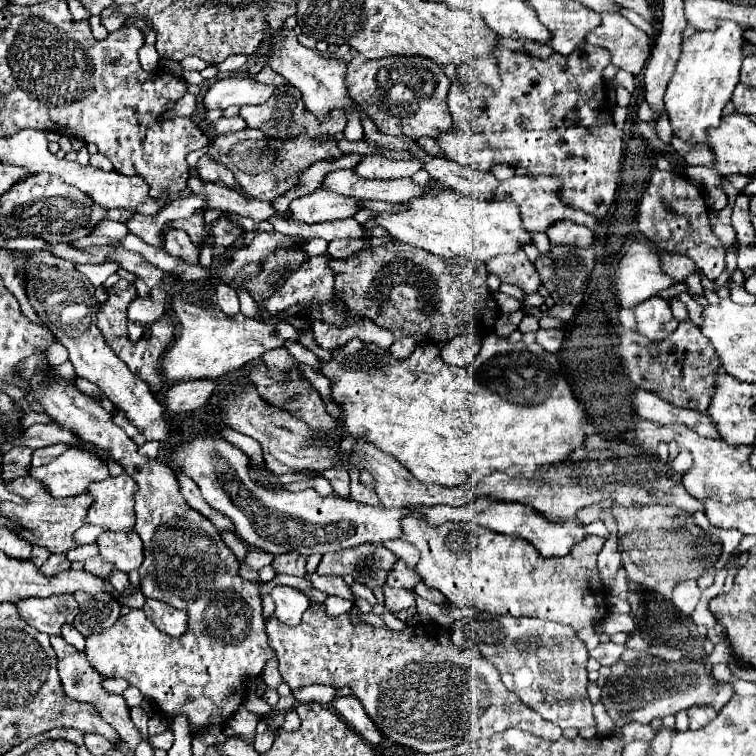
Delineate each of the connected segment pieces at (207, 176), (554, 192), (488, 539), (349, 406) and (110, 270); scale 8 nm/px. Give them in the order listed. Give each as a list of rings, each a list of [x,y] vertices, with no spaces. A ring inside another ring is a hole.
[[[202,156],[198,160],[198,176],[202,176],[208,182],[222,182],[228,188],[236,188],[236,178],[230,170],[226,170],[226,166],[222,166],[220,162],[214,162],[206,156]]]
[[[512,176],[508,180],[502,180],[498,184],[498,188],[494,190],[494,200],[506,200],[506,202],[514,202],[520,208],[520,216],[522,216],[522,224],[524,230],[528,232],[546,232],[546,226],[550,226],[550,222],[558,222],[558,220],[572,220],[578,222],[590,230],[598,228],[598,218],[582,212],[582,210],[574,210],[572,206],[564,204],[562,200],[558,200],[558,180],[556,178],[528,178],[528,176]]]
[[[420,510],[406,514],[402,520],[402,536],[400,540],[416,546],[420,550],[420,562],[416,564],[416,572],[422,582],[430,588],[440,590],[454,606],[458,608],[478,608],[488,614],[508,614],[508,616],[530,616],[544,618],[552,622],[560,622],[572,626],[574,630],[582,630],[586,626],[594,626],[606,612],[606,592],[602,590],[602,582],[598,582],[596,554],[604,546],[604,538],[586,536],[582,544],[574,546],[568,556],[562,558],[542,558],[534,552],[534,546],[524,538],[512,538],[506,534],[492,532],[478,524],[468,522],[444,522],[440,526],[430,526],[426,516]]]
[[[486,334],[482,352],[474,362],[458,368],[446,364],[440,356],[440,348],[430,342],[420,342],[408,358],[398,360],[390,350],[354,338],[342,348],[332,350],[332,360],[320,360],[320,372],[332,384],[332,400],[342,408],[342,454],[352,456],[356,442],[364,440],[398,458],[398,462],[402,462],[422,484],[458,486],[468,480],[478,482],[494,470],[510,476],[534,478],[538,476],[536,468],[566,460],[586,438],[582,426],[584,410],[560,374],[558,358],[538,344],[528,346],[524,342],[510,342]]]
[[[115,262],[105,264],[76,264],[76,269],[87,276],[93,286],[100,286],[110,275],[116,273],[120,267]]]

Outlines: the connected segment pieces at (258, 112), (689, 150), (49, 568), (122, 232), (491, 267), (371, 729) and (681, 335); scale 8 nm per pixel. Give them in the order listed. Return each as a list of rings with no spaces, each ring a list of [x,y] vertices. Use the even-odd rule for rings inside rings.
[[[284,84],[278,86],[274,90],[274,94],[258,106],[242,106],[240,108],[240,116],[246,120],[246,124],[250,128],[258,128],[262,130],[268,138],[280,138],[280,140],[288,140],[288,138],[296,138],[296,136],[310,136],[310,138],[320,138],[320,136],[332,136],[344,130],[346,126],[346,116],[342,114],[334,114],[336,122],[318,122],[314,118],[314,114],[310,114],[302,102],[302,94],[298,94],[298,88]]]
[[[676,134],[672,136],[670,146],[684,158],[686,164],[702,164],[702,166],[710,166],[710,162],[714,162],[714,158],[712,158],[708,146],[696,146],[696,144],[684,142],[684,140],[678,138]]]
[[[52,554],[52,556],[42,564],[42,574],[54,576],[54,574],[60,574],[62,570],[68,570],[68,568],[70,568],[70,562],[66,560],[66,554]]]
[[[106,220],[106,222],[100,222],[100,226],[96,226],[92,230],[94,236],[108,236],[108,238],[124,238],[128,234],[128,228],[122,224],[122,222],[112,222],[112,220]]]
[[[518,250],[516,254],[502,254],[498,258],[492,258],[490,262],[486,262],[486,268],[502,282],[516,284],[518,288],[522,288],[524,294],[536,292],[538,286],[542,284],[538,272],[534,270],[534,264],[522,250]]]
[[[342,696],[334,700],[334,708],[336,712],[346,720],[346,724],[350,728],[354,728],[368,744],[374,742],[382,742],[382,732],[376,728],[376,724],[370,720],[370,716],[366,714],[366,710],[362,708],[360,700],[356,696]]]
[[[682,322],[674,334],[658,342],[650,342],[634,330],[622,330],[618,334],[618,356],[634,386],[650,390],[680,408],[692,408],[698,412],[706,410],[710,394],[714,394],[714,374],[724,372],[714,358],[714,350],[710,350],[710,344],[692,322]],[[654,350],[658,352],[656,356],[652,354]]]

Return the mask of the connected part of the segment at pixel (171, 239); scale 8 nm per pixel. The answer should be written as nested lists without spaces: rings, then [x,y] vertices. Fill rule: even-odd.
[[[170,228],[166,234],[164,234],[164,248],[170,256],[176,256],[176,258],[182,258],[186,260],[188,264],[198,264],[198,254],[200,250],[192,244],[190,236],[184,232],[184,230],[176,230],[176,228]]]

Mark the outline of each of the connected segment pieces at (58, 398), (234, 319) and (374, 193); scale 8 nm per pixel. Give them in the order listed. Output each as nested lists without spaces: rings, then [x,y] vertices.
[[[42,380],[40,386],[38,388],[34,386],[34,392],[30,394],[46,408],[46,412],[62,428],[70,430],[80,440],[106,450],[122,466],[124,474],[128,474],[136,482],[138,490],[134,494],[136,500],[134,530],[138,532],[144,544],[144,562],[138,570],[142,582],[142,594],[188,612],[188,630],[180,638],[172,638],[154,628],[142,610],[132,610],[128,616],[120,616],[110,630],[86,638],[84,652],[88,662],[94,668],[98,668],[100,674],[106,678],[128,680],[128,684],[136,686],[142,692],[142,696],[150,700],[162,714],[188,716],[192,734],[210,728],[214,724],[218,726],[226,724],[226,720],[234,714],[234,710],[238,710],[238,706],[244,702],[246,696],[244,680],[262,676],[266,662],[276,658],[276,652],[270,650],[270,646],[266,644],[266,632],[262,630],[262,616],[260,616],[262,582],[244,580],[240,576],[240,562],[236,560],[234,552],[224,544],[214,524],[196,510],[192,510],[190,506],[186,506],[186,500],[178,490],[174,472],[160,460],[148,460],[140,456],[138,444],[130,440],[126,432],[112,422],[112,416],[104,408],[100,408],[92,398],[80,394],[74,384],[68,384],[64,380],[58,380],[52,386],[46,386],[46,380]]]
[[[182,302],[174,310],[176,322],[180,326],[178,338],[162,352],[160,370],[164,380],[182,382],[182,380],[202,380],[202,378],[222,378],[238,374],[246,364],[256,362],[266,350],[284,346],[286,340],[296,342],[298,330],[288,322],[264,324],[254,318],[244,316],[242,312],[236,316],[228,316],[222,310],[208,310],[188,302]]]
[[[334,170],[326,174],[320,188],[342,194],[346,198],[386,202],[408,202],[410,198],[422,194],[422,188],[418,188],[410,178],[366,180],[356,176],[354,170]]]

